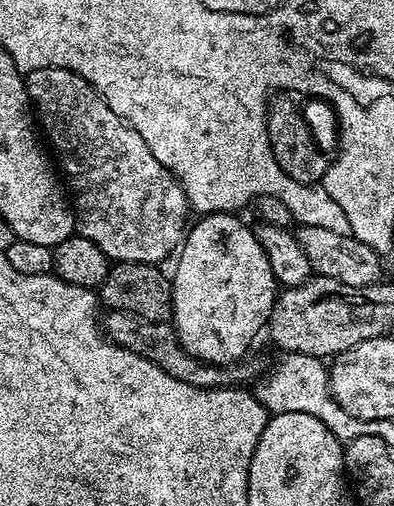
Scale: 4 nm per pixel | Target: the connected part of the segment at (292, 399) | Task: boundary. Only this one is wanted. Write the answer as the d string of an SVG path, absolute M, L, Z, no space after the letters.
M289 353L284 354L281 359L275 371L269 371L260 380L261 385L255 389L258 401L268 414L275 416L287 414L289 411L311 414L314 418L320 419L321 423L325 423L341 443L367 437L367 421L349 415L332 395L330 370L322 358L304 353Z

